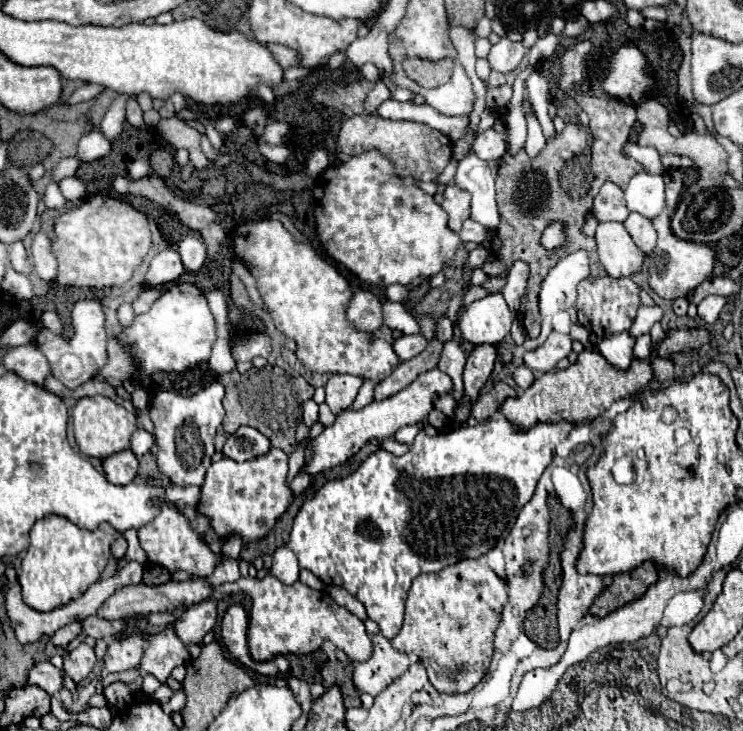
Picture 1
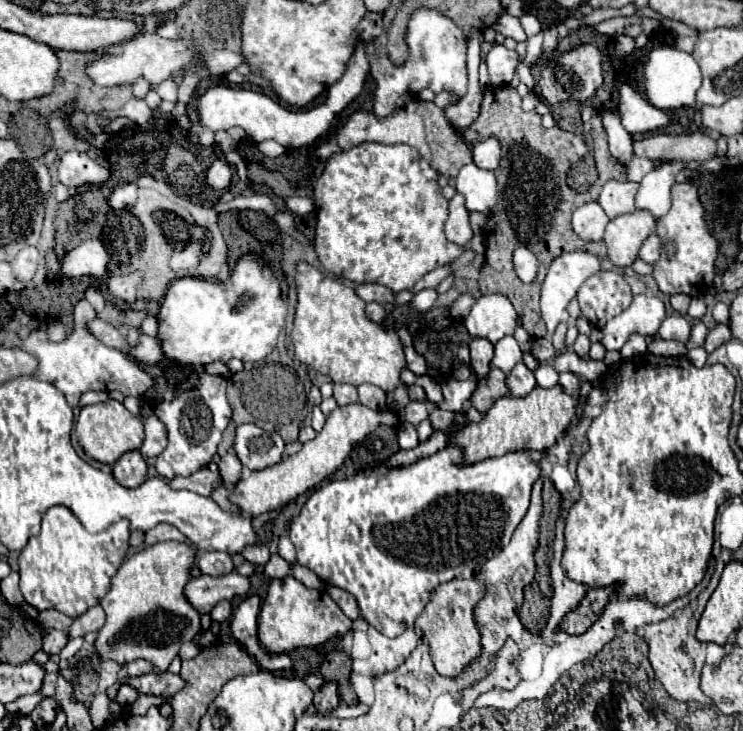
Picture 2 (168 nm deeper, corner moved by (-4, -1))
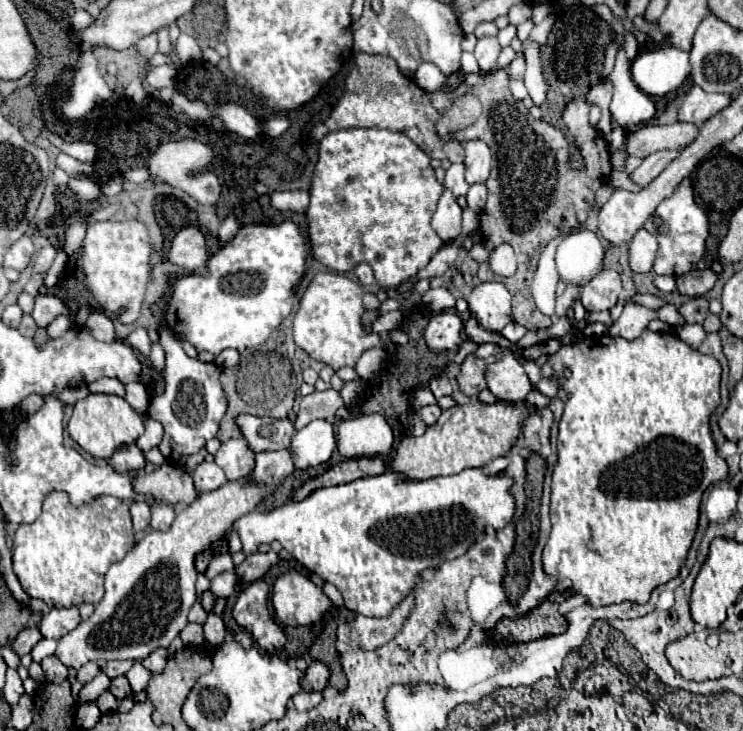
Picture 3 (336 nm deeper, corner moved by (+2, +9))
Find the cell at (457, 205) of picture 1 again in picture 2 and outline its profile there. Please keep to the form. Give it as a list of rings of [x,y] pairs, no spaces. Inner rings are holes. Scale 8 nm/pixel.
[[[456,193],[454,199],[450,201],[450,215],[444,225],[444,233],[450,243],[456,243],[460,247],[464,247],[472,239],[472,229],[468,223],[468,209],[460,193]]]

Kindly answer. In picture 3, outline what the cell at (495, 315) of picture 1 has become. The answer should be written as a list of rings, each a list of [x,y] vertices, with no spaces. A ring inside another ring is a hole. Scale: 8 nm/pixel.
[[[480,283],[468,297],[468,309],[488,331],[502,331],[512,321],[510,293],[502,283]]]

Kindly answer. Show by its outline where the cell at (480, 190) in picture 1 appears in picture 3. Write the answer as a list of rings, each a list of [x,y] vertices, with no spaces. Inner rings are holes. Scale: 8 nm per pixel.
[[[454,163],[450,165],[450,169],[446,171],[446,179],[444,179],[444,187],[450,189],[454,193],[454,197],[460,197],[460,195],[466,195],[468,193],[468,183],[464,179],[464,173],[466,173],[466,167],[464,163]]]

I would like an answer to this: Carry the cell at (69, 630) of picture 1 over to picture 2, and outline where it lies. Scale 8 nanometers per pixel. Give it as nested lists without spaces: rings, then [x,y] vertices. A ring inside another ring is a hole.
[[[50,629],[44,633],[44,643],[42,643],[42,651],[44,653],[60,653],[60,649],[68,643],[68,635],[64,631],[56,631]]]

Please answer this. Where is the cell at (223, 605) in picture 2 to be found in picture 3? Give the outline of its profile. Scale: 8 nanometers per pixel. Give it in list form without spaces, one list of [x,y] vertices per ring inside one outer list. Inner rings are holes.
[[[226,571],[226,573],[222,573],[222,575],[218,575],[218,577],[212,579],[210,591],[212,591],[212,595],[214,595],[216,599],[220,599],[220,597],[230,597],[230,595],[234,593],[236,583],[238,583],[238,579],[236,579],[234,571]]]

